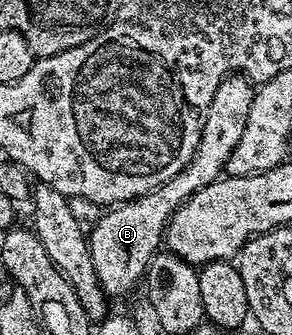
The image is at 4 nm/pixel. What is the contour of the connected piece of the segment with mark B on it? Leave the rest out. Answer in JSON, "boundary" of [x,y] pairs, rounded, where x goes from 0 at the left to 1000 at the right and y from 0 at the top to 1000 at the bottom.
{"boundary":[[[788,221],[764,233],[726,301],[716,304],[709,331],[695,337],[695,379],[682,385],[682,421],[654,481],[610,513],[579,543],[538,555],[524,570],[473,585],[462,597],[432,597],[425,609],[370,618],[342,642],[339,654],[305,681],[305,731],[312,767],[318,770],[318,806],[332,806],[332,830],[353,857],[353,875],[370,890],[421,884],[462,845],[493,833],[503,788],[534,752],[548,749],[551,719],[562,713],[572,660],[586,654],[589,636],[603,630],[675,567],[716,555],[736,537],[767,522],[777,478],[791,466],[812,424],[825,418],[825,400],[839,400],[839,376],[853,364],[853,316],[866,316],[877,254],[829,221]]]}

